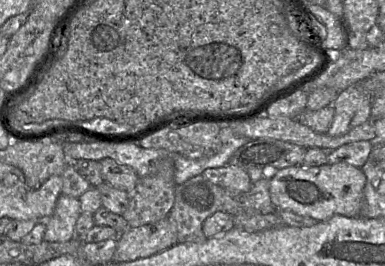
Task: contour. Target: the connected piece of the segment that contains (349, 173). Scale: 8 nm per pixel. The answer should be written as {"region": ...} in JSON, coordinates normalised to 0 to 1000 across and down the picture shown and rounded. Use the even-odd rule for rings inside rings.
{"region":[[[883,609],[826,628],[756,624],[714,643],[696,673],[699,729],[717,786],[777,812],[847,831],[870,808],[943,816],[938,808],[951,662],[909,617]]]}

